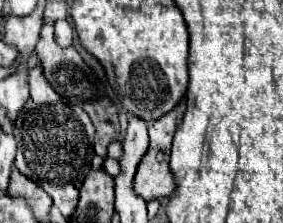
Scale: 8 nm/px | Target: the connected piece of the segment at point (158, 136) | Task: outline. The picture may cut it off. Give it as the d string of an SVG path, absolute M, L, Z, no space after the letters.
M185 99L173 107L173 111L165 113L161 119L149 123L149 149L143 155L137 175L135 175L135 191L145 201L169 197L175 191L175 177L169 167L171 139L177 129L177 117L185 113Z

